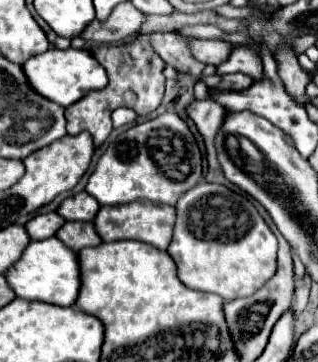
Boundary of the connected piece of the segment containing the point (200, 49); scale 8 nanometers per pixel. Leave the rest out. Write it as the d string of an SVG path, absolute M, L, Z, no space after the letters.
M193 38L189 46L193 50L193 56L199 62L213 64L213 66L221 64L223 60L227 60L229 50L231 50L231 44L221 42L221 40L199 40L199 38Z

